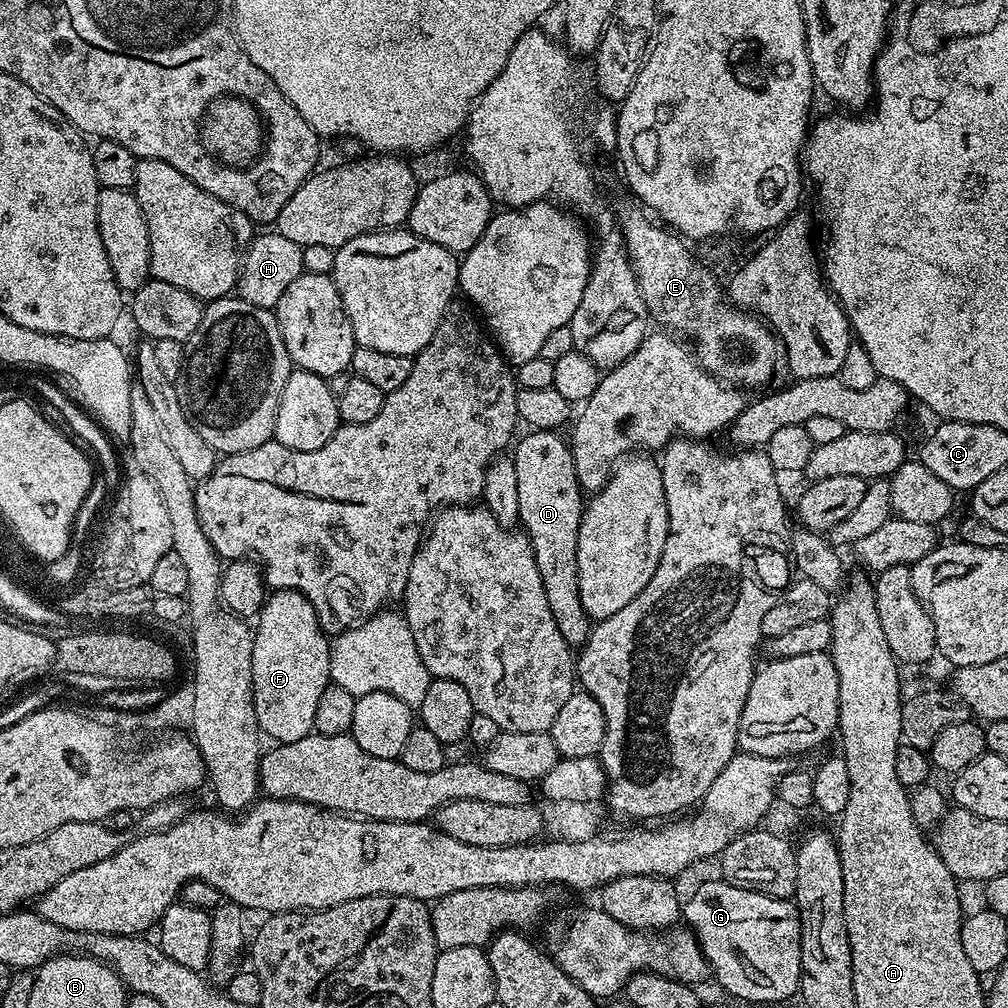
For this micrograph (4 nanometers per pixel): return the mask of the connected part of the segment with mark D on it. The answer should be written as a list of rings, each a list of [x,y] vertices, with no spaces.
[[[532,430],[527,434],[529,436],[515,441],[516,452],[511,453],[518,474],[520,524],[534,550],[534,562],[538,562],[538,574],[542,574],[546,586],[546,603],[550,606],[550,614],[554,614],[558,634],[566,638],[568,645],[582,646],[594,627],[578,594],[578,526],[586,496],[578,482],[572,449],[565,437],[563,440],[556,430]]]

